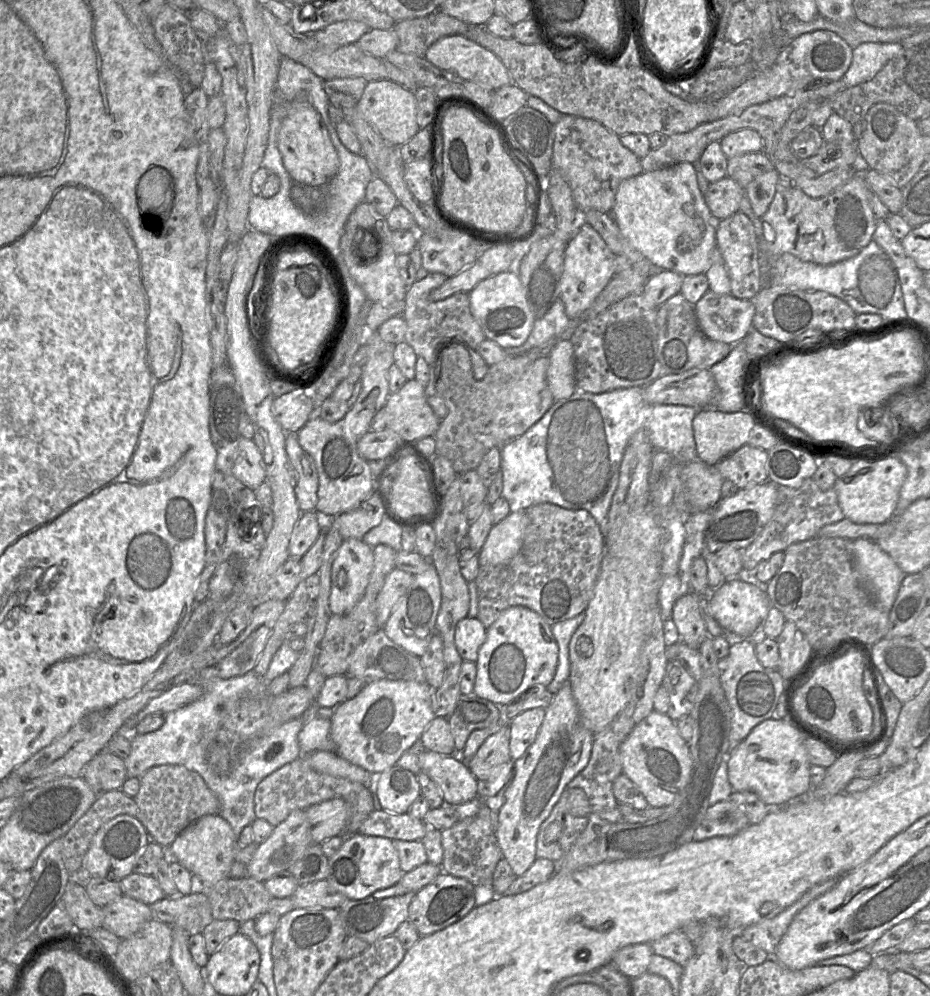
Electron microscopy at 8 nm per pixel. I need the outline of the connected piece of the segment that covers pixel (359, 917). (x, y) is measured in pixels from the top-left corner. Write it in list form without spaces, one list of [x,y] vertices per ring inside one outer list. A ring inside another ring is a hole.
[[[397,883],[387,889],[379,890],[361,900],[350,900],[340,908],[340,916],[347,936],[355,936],[368,944],[393,935],[399,925],[408,920],[409,905],[416,893]]]

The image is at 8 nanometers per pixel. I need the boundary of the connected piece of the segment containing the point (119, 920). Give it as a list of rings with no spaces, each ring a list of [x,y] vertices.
[[[125,895],[103,906],[102,910],[102,927],[121,939],[134,935],[152,919],[150,905]]]

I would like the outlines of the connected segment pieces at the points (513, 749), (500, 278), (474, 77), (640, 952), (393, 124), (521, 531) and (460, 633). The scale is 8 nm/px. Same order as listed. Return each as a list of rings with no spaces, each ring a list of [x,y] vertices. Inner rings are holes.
[[[544,708],[526,710],[509,722],[510,756],[513,761],[520,759],[534,743],[545,717]]]
[[[504,271],[480,281],[469,292],[469,302],[470,311],[485,337],[503,349],[521,346],[529,337],[536,319],[516,271]]]
[[[461,34],[441,37],[427,49],[425,58],[441,69],[451,71],[492,91],[512,84],[507,68],[492,51]]]
[[[650,944],[627,945],[614,954],[611,964],[632,980],[647,972],[652,955]]]
[[[392,80],[367,82],[362,97],[357,103],[357,110],[386,142],[395,146],[400,147],[420,130],[417,121],[417,103],[414,90]]]
[[[526,510],[510,512],[497,524],[493,524],[484,545],[479,552],[480,566],[495,566],[509,562],[521,549],[527,526]]]
[[[478,618],[461,619],[455,630],[455,645],[464,661],[476,662],[478,652],[486,641],[487,629]]]

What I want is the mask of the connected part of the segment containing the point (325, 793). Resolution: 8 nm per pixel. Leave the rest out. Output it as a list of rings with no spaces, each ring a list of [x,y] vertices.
[[[306,755],[290,762],[265,777],[258,785],[254,795],[256,818],[277,826],[294,810],[307,810],[313,805],[333,799],[342,798],[349,806],[349,817],[343,837],[359,834],[359,829],[369,815],[375,811],[372,790],[359,782],[320,773],[312,769]]]

